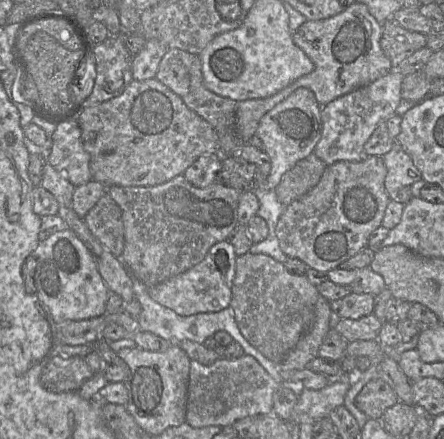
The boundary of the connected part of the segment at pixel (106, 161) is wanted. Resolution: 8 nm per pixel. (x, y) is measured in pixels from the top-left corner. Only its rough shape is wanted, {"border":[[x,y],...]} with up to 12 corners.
{"border":[[156,78],[78,115],[92,178],[166,183],[219,154]]}

